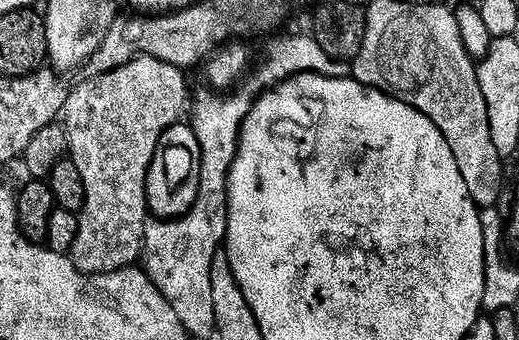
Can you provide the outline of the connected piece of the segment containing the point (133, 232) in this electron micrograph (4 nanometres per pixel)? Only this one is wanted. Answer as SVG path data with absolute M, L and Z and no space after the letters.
M138 56L131 60L131 64L123 64L123 68L115 68L115 72L107 72L98 78L82 81L80 83L82 86L74 85L72 89L70 89L69 99L65 105L63 115L63 125L69 137L68 157L75 164L75 168L79 168L79 176L83 180L83 188L85 189L85 203L79 212L77 220L78 232L75 236L75 244L71 251L71 259L75 268L79 268L83 273L106 274L107 272L115 272L116 270L128 270L140 259L141 245L145 242L145 223L150 217L149 205L145 199L147 172L151 168L151 160L155 156L155 148L159 144L163 132L167 132L167 128L171 128L176 122L182 121L183 115L181 115L181 113L183 113L184 110L186 113L185 78L187 78L186 71L175 68L171 64L163 64L163 60Z

